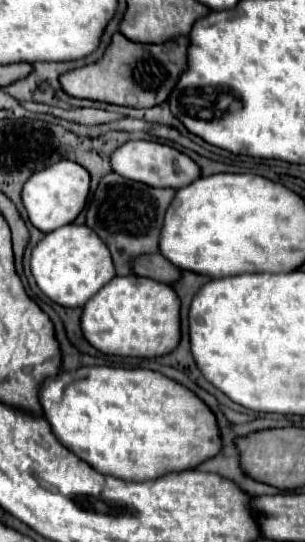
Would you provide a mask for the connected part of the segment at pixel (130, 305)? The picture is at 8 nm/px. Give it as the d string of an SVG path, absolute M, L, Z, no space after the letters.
M115 276L83 308L83 336L93 348L111 356L153 358L171 354L181 342L181 302L167 284L141 276Z

